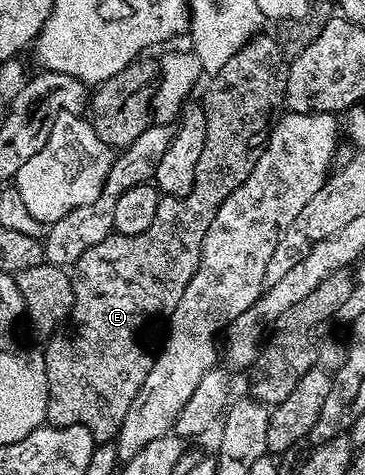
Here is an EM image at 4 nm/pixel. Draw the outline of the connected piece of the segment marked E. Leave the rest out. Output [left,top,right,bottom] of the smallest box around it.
[41,36,289,443]

